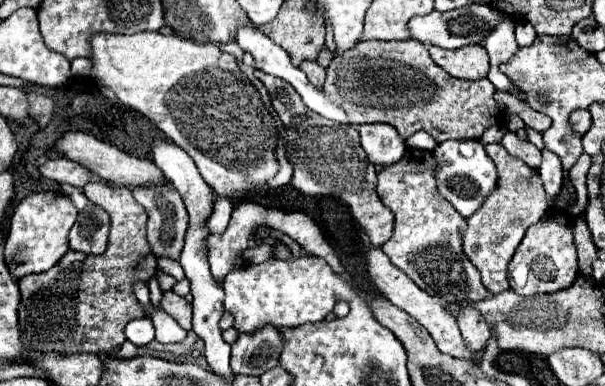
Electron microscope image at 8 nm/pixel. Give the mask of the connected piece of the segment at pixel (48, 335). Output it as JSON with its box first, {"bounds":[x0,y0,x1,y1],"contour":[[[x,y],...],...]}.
{"bounds":[17,181,157,354],"contour":[[[91,181],[83,193],[109,214],[109,246],[99,256],[69,250],[55,268],[17,280],[21,292],[19,332],[31,350],[105,354],[125,342],[127,322],[143,316],[133,286],[136,282],[149,282],[157,269],[157,258],[146,238],[145,208],[125,186],[107,187],[104,182]]]}

